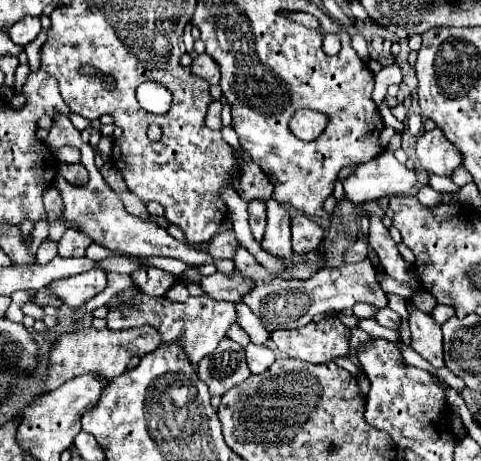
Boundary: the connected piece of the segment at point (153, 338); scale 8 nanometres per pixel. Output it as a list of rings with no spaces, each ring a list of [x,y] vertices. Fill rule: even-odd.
[[[91,327],[91,329],[65,333],[57,339],[57,343],[51,349],[49,369],[47,369],[49,371],[47,389],[57,389],[65,381],[83,373],[93,373],[93,371],[107,379],[113,379],[127,369],[127,363],[131,357],[143,357],[155,351],[159,345],[161,345],[161,335],[157,335],[153,327],[133,327],[125,331],[113,331],[109,327],[97,331]]]

